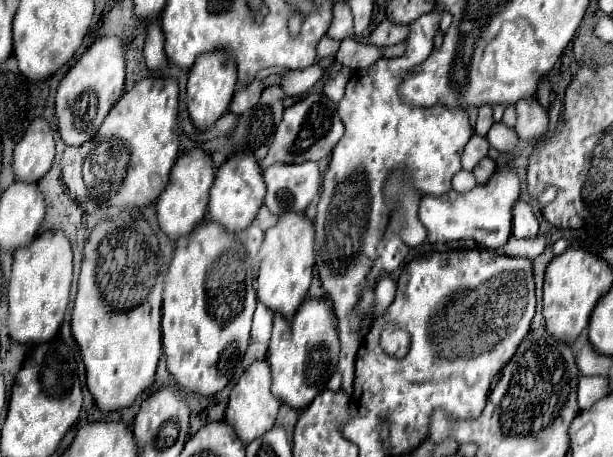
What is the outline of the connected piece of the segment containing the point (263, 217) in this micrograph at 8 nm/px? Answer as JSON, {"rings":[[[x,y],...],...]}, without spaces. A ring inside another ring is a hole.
{"rings":[[[261,206],[259,214],[257,214],[257,224],[259,224],[263,230],[267,230],[267,228],[271,228],[275,222],[277,222],[277,216],[271,214],[271,212],[267,210],[267,206]]]}

